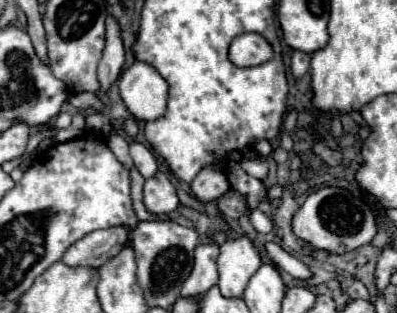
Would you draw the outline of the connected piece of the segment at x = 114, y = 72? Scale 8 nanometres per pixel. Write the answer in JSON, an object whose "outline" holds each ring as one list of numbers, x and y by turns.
{"outline":[[109,16,107,18,107,44,105,44,103,58,101,58,99,70,97,70,101,94,109,92,113,82,119,78,123,62,125,62,125,52,123,52,123,42,121,42,121,36,119,36,119,26]]}

